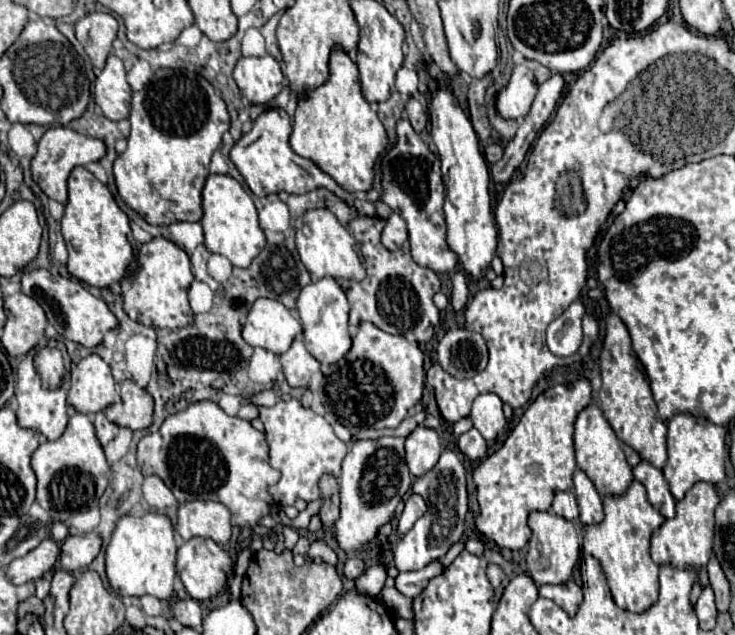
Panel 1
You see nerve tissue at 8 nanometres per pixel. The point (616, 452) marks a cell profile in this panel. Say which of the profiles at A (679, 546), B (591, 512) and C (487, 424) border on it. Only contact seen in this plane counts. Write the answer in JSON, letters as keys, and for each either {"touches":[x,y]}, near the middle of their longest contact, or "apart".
{"A":"apart","B":{"touches":[591,481]},"C":"apart"}

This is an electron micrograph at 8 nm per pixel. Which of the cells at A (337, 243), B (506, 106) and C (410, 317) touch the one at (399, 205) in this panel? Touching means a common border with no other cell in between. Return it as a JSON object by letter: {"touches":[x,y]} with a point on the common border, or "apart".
{"A":"apart","B":"apart","C":{"touches":[419,264]}}

